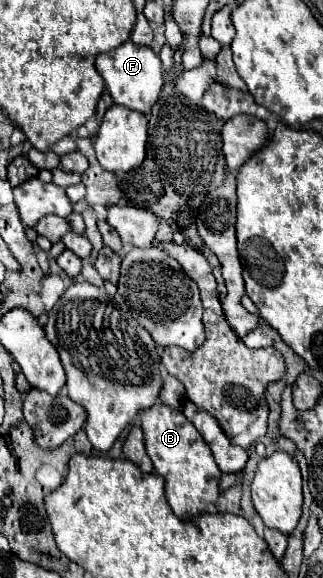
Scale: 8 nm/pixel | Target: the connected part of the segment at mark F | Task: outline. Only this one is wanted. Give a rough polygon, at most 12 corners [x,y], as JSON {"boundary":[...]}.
{"boundary":[[131,40],[95,66],[117,102],[151,112],[165,82],[151,46]]}

